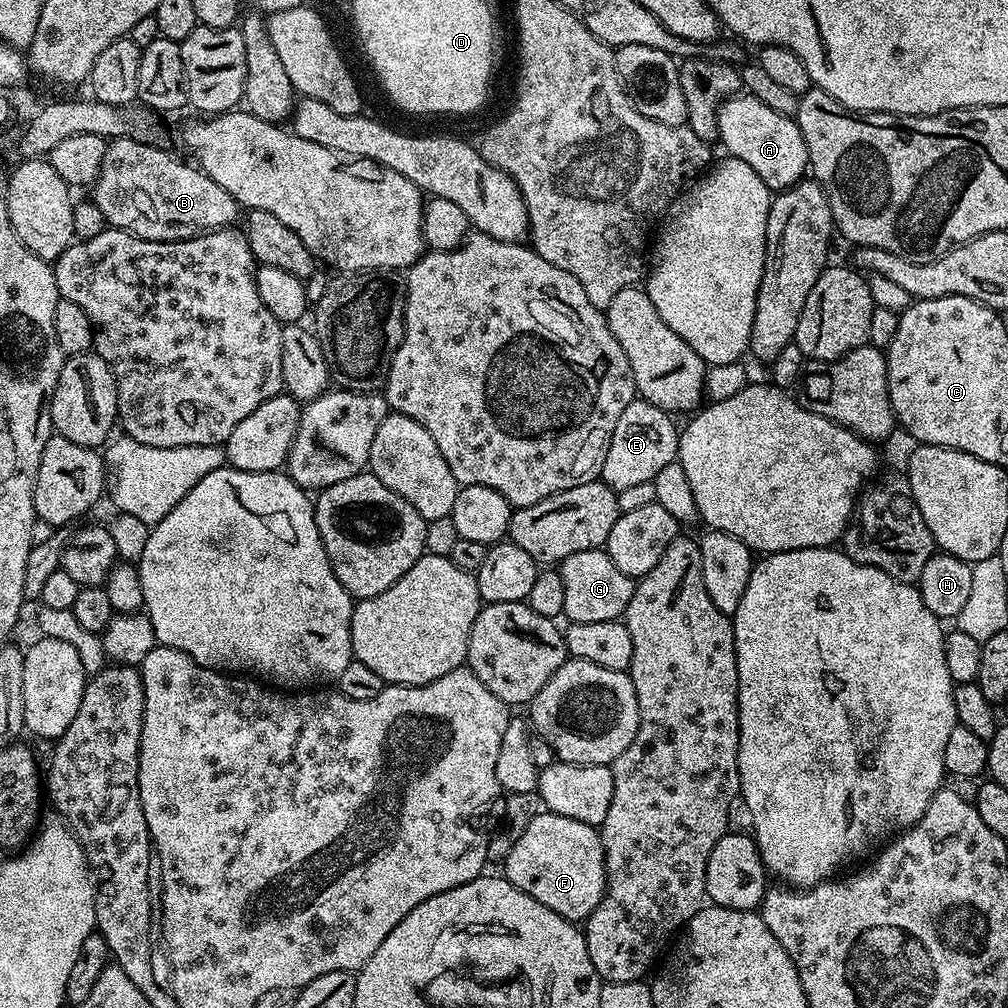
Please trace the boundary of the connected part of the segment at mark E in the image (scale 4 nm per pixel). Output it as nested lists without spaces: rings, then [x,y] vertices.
[[[637,398],[622,410],[622,418],[618,418],[618,426],[614,426],[614,434],[610,438],[610,450],[606,454],[606,462],[602,462],[600,480],[608,488],[619,494],[622,490],[630,490],[630,486],[642,486],[652,483],[652,479],[666,466],[677,463],[680,450],[678,428],[672,425],[673,417],[654,406],[649,400]]]

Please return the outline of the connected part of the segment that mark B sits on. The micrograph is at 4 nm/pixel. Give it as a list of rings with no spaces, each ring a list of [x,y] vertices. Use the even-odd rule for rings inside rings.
[[[121,136],[109,143],[106,158],[102,158],[102,170],[90,188],[91,203],[102,212],[108,226],[121,228],[143,240],[188,240],[191,236],[235,225],[241,219],[241,205],[229,192],[222,190],[214,178],[201,172],[195,163],[179,160],[156,146],[130,136]]]

